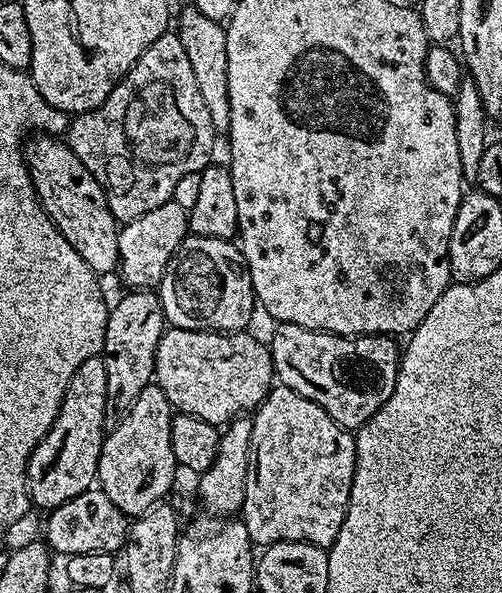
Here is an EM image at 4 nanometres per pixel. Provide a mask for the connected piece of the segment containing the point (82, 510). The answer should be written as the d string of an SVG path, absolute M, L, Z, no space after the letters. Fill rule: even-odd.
M97 486L71 498L71 502L63 502L63 506L52 509L46 516L49 517L45 520L44 543L61 558L96 552L117 554L124 549L125 540L129 537L130 517Z

